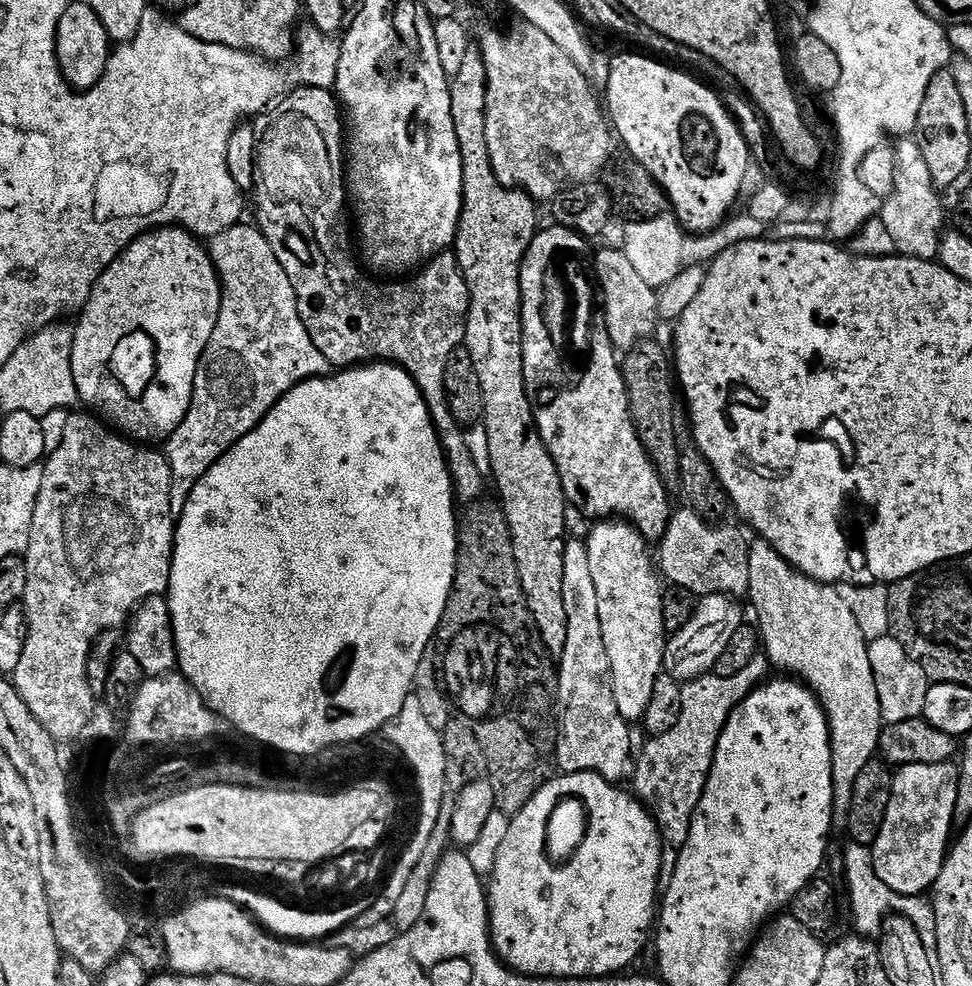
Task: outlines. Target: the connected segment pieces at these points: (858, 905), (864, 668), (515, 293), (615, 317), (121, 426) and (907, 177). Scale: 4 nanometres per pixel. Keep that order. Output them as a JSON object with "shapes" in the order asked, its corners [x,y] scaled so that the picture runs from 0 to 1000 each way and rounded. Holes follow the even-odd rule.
{"shapes":[[[[871,855],[868,862],[868,890],[872,903],[872,917],[878,941],[884,948],[897,951],[908,944],[908,937],[915,928],[922,922],[925,926],[936,926],[936,932],[949,951],[950,959],[954,963],[954,971],[959,978],[964,979],[964,931],[956,912],[950,910],[925,910],[916,903],[898,880],[896,861],[890,856]],[[922,920],[923,921],[920,921]]],[[[781,546],[775,547],[770,552],[770,598],[769,608],[774,608],[774,613],[778,616],[778,629],[780,634],[780,644],[784,650],[785,664],[790,666],[790,672],[795,678],[803,677],[803,683],[810,684],[815,688],[822,688],[843,710],[845,717],[848,718],[848,727],[852,729],[852,744],[854,746],[854,757],[856,758],[856,806],[858,808],[858,819],[861,825],[871,825],[874,817],[874,809],[879,801],[879,789],[887,785],[887,777],[891,777],[902,766],[905,758],[905,739],[910,732],[907,728],[907,716],[903,716],[903,696],[899,696],[899,680],[895,675],[893,666],[894,650],[883,639],[883,631],[879,628],[879,623],[874,623],[874,615],[866,611],[863,599],[855,592],[845,592],[843,588],[834,588],[829,582],[825,582],[821,577],[813,575],[791,552]]],[[[483,48],[475,71],[464,78],[465,102],[463,112],[467,120],[467,136],[475,156],[475,185],[477,186],[477,208],[469,230],[467,255],[469,267],[477,278],[481,291],[481,323],[477,326],[476,352],[481,354],[492,379],[494,395],[498,401],[498,442],[502,445],[502,471],[506,474],[504,487],[514,498],[512,510],[519,517],[519,524],[525,538],[529,554],[529,570],[533,578],[539,609],[547,624],[547,637],[559,651],[565,666],[575,667],[582,655],[582,617],[578,611],[578,570],[580,569],[580,526],[586,520],[578,497],[574,473],[562,456],[556,439],[547,425],[547,413],[539,395],[537,375],[537,327],[535,326],[535,267],[543,257],[548,239],[553,234],[551,211],[547,200],[530,191],[514,187],[504,168],[500,148],[498,127],[499,69],[493,48]]],[[[621,252],[614,256],[609,274],[615,288],[619,290],[619,324],[635,355],[649,355],[659,345],[668,344],[677,330],[675,318],[675,294],[657,279],[644,262],[641,253]]],[[[174,229],[171,231],[162,231],[157,234],[148,236],[147,239],[143,239],[142,242],[136,244],[136,248],[117,265],[113,271],[110,272],[107,277],[101,282],[101,286],[96,290],[95,297],[92,298],[91,304],[86,308],[84,315],[81,317],[82,326],[77,326],[76,332],[78,338],[76,339],[76,347],[74,348],[74,375],[76,377],[76,391],[78,392],[78,401],[81,409],[85,411],[87,415],[94,416],[104,427],[110,428],[120,439],[127,440],[132,444],[139,444],[144,448],[156,448],[152,446],[165,446],[165,448],[172,447],[173,443],[176,442],[177,437],[188,428],[191,424],[191,420],[195,416],[195,408],[198,407],[198,401],[200,400],[200,379],[204,375],[204,367],[208,363],[208,359],[212,355],[212,351],[216,347],[216,339],[220,339],[220,331],[224,327],[224,318],[226,317],[226,277],[223,276],[215,253],[210,252],[205,242],[199,239],[197,235],[191,231],[184,229]]],[[[930,140],[921,147],[921,174],[919,193],[908,204],[903,220],[922,246],[922,256],[927,260],[938,260],[941,264],[962,265],[967,258],[967,240],[973,215],[967,212],[964,192],[960,190],[959,177],[948,157],[943,143]]]]}

